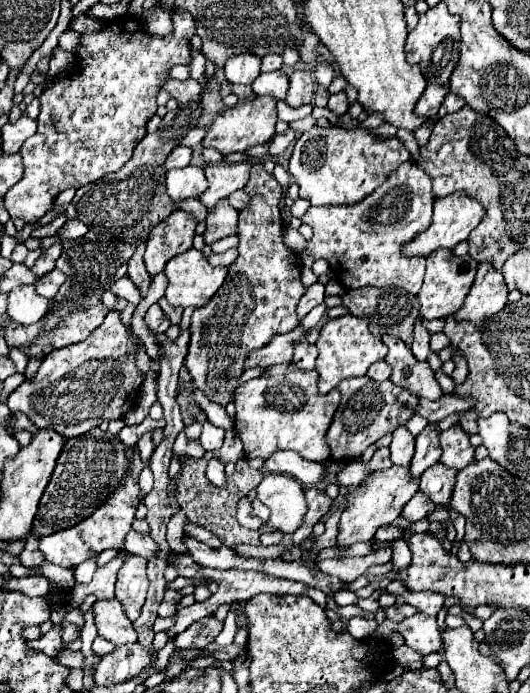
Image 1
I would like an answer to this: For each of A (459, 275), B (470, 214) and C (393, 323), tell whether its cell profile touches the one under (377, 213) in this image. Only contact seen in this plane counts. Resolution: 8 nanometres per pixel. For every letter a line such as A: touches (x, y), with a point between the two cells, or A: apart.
A: touches (423, 276)
B: touches (416, 235)
C: touches (384, 286)

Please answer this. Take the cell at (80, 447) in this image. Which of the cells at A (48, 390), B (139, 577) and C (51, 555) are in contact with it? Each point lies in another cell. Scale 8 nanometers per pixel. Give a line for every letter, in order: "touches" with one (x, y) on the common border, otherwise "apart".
A: touches (83, 433)
B: apart
C: touches (93, 510)

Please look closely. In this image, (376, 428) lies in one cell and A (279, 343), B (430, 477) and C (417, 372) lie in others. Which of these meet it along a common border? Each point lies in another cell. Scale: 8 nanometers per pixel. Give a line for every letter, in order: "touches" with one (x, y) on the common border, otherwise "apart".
A: apart
B: apart
C: touches (404, 388)

